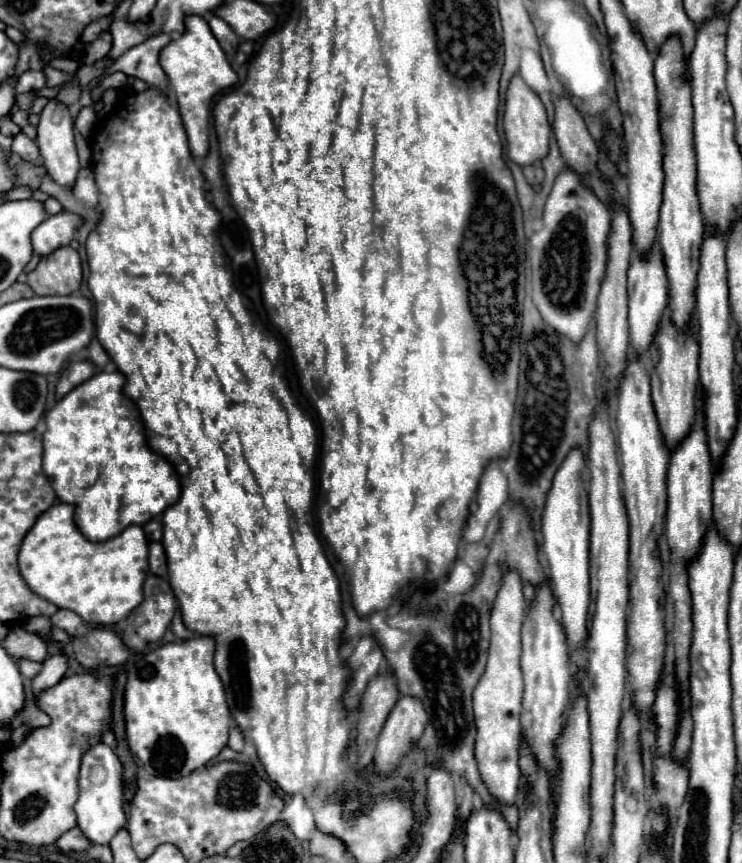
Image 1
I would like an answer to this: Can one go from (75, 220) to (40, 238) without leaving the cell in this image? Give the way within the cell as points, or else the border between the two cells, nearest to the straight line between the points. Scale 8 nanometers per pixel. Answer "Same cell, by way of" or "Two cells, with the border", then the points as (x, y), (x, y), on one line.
Same cell, by way of (55, 220)

